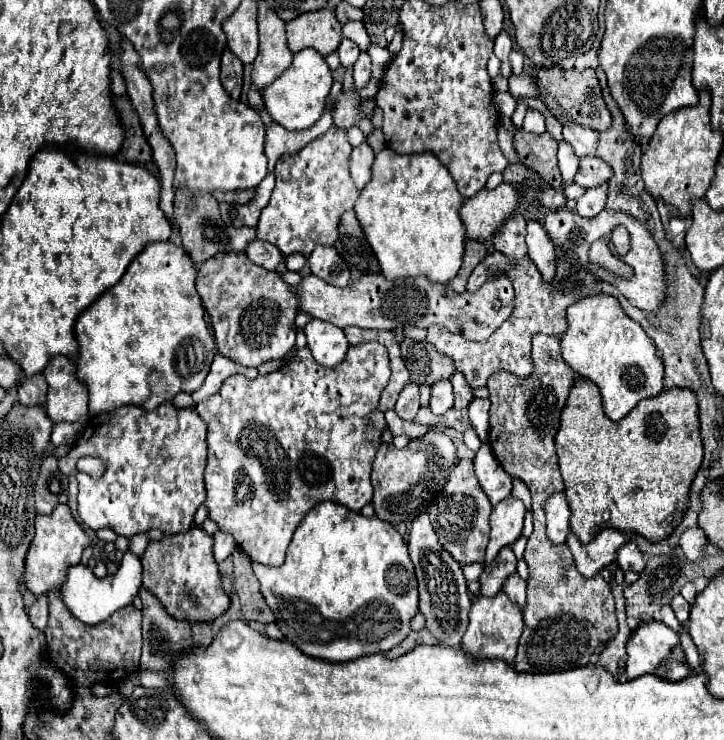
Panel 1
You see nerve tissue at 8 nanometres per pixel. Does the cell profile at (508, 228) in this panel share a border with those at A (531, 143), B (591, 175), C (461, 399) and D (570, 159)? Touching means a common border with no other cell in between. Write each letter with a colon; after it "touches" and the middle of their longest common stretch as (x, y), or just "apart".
A: apart
B: apart
C: touches (465, 379)
D: apart

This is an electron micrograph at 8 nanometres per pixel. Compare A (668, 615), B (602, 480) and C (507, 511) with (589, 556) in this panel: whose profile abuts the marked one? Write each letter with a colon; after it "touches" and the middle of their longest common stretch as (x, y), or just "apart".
A: apart
B: touches (596, 534)
C: apart

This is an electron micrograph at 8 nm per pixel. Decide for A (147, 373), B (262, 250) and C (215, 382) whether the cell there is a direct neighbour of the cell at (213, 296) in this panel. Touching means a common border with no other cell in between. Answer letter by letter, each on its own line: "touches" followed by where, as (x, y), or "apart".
A: touches (204, 311)
B: touches (257, 264)
C: touches (235, 362)

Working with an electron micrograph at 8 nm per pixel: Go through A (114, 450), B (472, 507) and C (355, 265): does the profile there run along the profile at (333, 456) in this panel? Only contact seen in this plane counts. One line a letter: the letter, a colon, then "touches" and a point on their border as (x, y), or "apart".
A: touches (206, 451)
B: apart
C: apart

